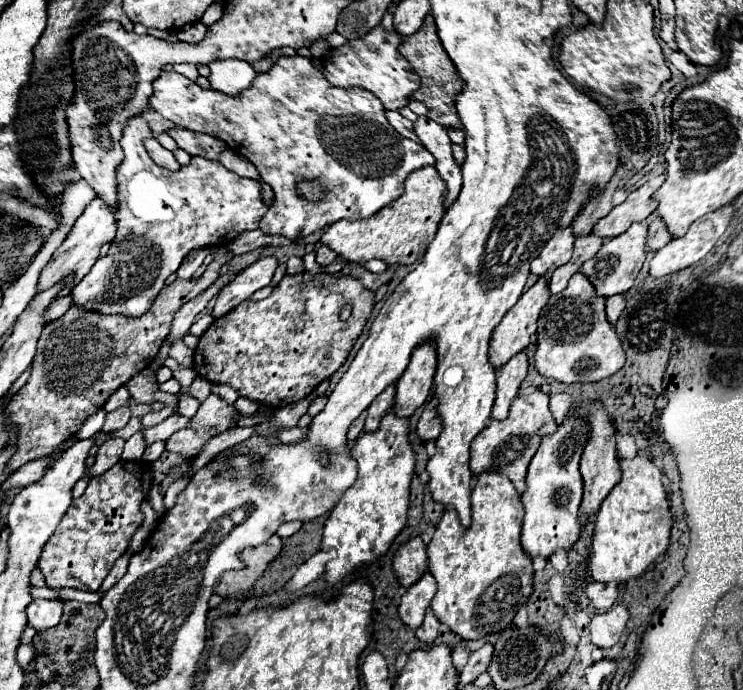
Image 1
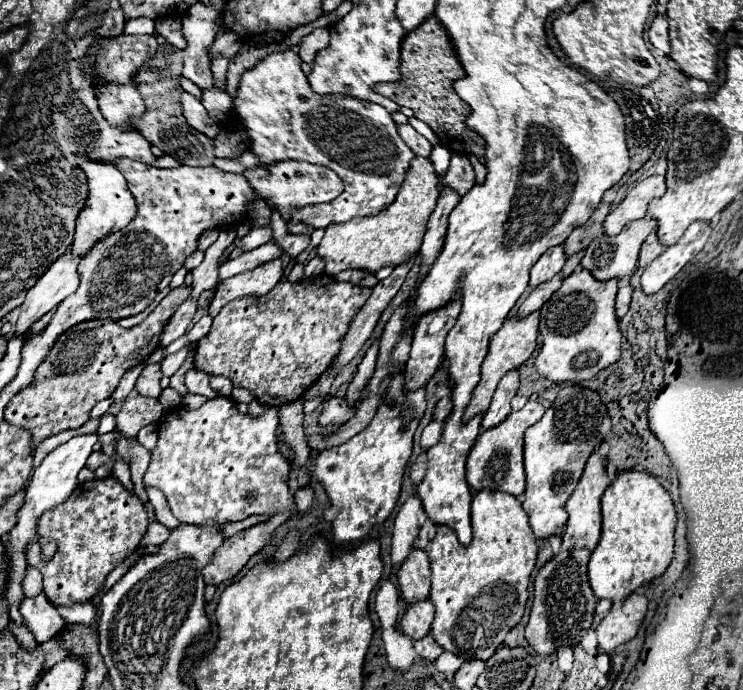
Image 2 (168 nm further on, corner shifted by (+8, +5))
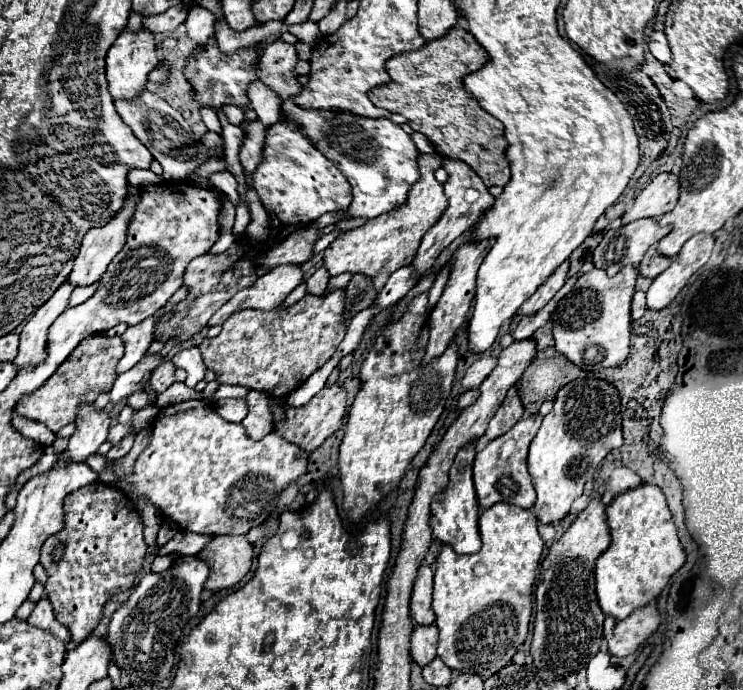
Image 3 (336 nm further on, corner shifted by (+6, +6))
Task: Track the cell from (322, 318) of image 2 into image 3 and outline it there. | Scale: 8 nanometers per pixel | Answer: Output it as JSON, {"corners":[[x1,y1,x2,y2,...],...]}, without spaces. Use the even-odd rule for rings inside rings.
{"corners":[[334,290,324,296,306,294,296,304,288,308,274,308,268,312,246,308,234,312,224,324,222,332,216,338,206,338,198,348,202,352,204,364,208,370,216,372,216,380,220,384,238,384,248,390,266,392,270,398,286,398,292,394,306,378,310,378,318,368,322,368,336,352,338,344,346,334,346,318,344,318,344,290]]}

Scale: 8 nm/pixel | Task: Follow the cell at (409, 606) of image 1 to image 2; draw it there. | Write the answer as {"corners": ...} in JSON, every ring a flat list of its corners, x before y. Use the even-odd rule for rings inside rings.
{"corners":[[424,599,424,601,414,603,412,607,408,605,408,611,402,617,400,627,404,635,416,641,416,639,422,639,426,633,430,633,432,619,434,619,434,605,430,599]]}

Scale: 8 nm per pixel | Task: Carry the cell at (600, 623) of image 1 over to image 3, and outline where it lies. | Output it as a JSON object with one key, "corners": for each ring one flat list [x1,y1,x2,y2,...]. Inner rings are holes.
{"corners":[[654,604,636,608,628,618,618,620,612,638,608,638,608,650,614,656,632,654,652,632,656,632,660,616]]}

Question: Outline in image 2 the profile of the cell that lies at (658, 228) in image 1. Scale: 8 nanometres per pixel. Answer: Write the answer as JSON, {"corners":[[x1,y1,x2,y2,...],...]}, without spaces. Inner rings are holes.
{"corners":[[652,233,652,235,644,241,644,245,642,245,642,251,640,251,640,267,646,267,648,263,652,263,652,261,654,261,658,255,662,255,664,251,666,251,666,247,660,245,656,233]]}

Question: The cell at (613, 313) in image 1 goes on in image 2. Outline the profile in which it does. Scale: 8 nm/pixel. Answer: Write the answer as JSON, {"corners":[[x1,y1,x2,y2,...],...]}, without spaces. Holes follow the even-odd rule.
{"corners":[[630,285,618,289,618,299,616,299,616,315,618,315,618,319,622,319,628,313,630,301,632,301,632,291,634,289]]}

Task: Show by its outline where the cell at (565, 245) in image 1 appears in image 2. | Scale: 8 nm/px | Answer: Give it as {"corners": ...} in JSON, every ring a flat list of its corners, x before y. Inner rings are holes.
{"corners":[[562,245,552,247,552,251,542,255,540,261,532,267,532,271,530,271,530,287,536,289,540,283,546,283,548,279,552,279,552,275,562,271,564,263,566,263,566,255,564,255]]}

